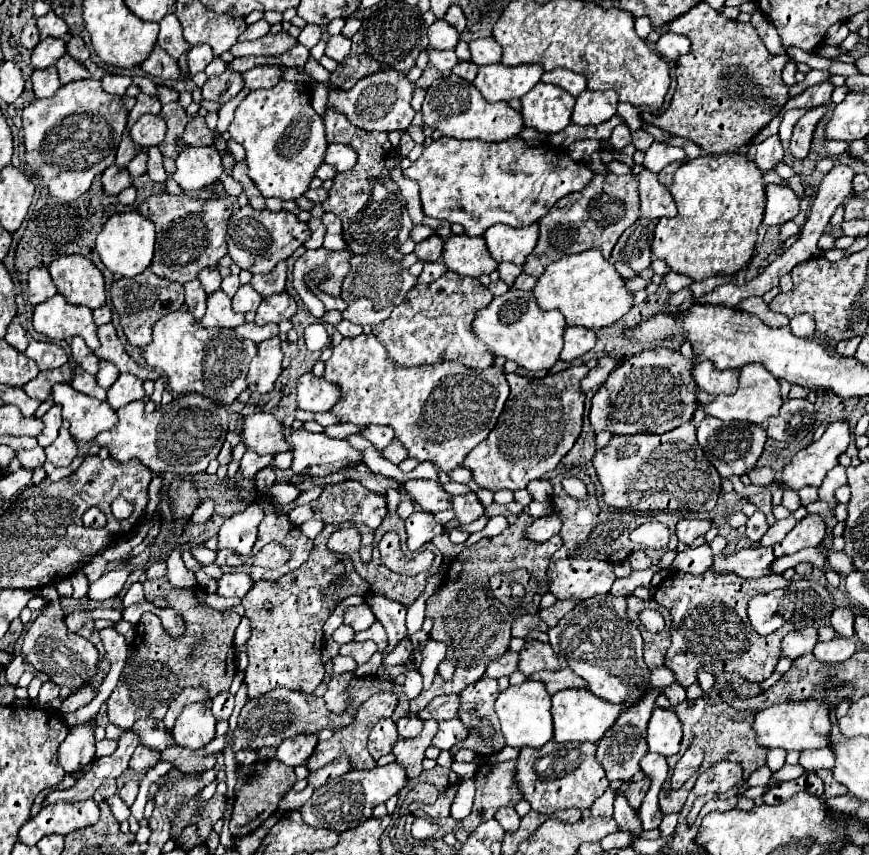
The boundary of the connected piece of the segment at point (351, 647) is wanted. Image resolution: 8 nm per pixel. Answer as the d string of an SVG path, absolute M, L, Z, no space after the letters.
M348 642L340 646L340 656L350 656L356 660L356 664L364 664L370 660L370 656L376 652L374 642Z

